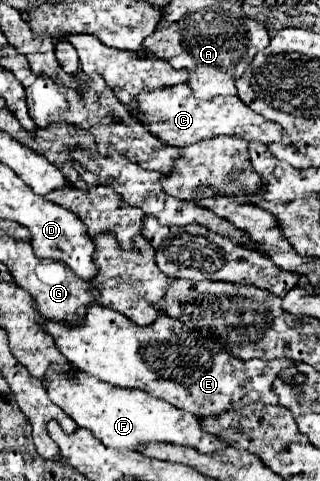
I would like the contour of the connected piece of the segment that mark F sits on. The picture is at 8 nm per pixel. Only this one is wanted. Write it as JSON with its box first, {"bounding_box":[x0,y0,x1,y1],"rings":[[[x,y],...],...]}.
{"bounding_box":[45,370,229,454],"rings":[[[53,370],[47,372],[45,388],[49,392],[49,398],[63,412],[67,412],[79,424],[79,428],[91,430],[93,436],[99,438],[109,448],[137,450],[137,446],[143,446],[143,444],[167,442],[167,444],[189,446],[203,454],[211,454],[211,452],[221,452],[223,448],[229,446],[227,440],[223,440],[221,436],[211,436],[203,432],[203,424],[197,416],[183,412],[165,400],[149,396],[143,390],[117,388],[81,370],[77,372],[79,376],[73,376],[73,378],[69,378],[67,374],[53,372]]]}

